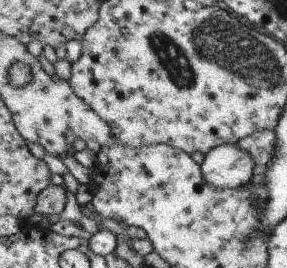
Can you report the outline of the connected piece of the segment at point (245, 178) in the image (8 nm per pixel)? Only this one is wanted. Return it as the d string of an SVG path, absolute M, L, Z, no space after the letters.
M223 144L208 150L199 165L205 186L219 190L241 188L251 179L255 162L235 144Z

